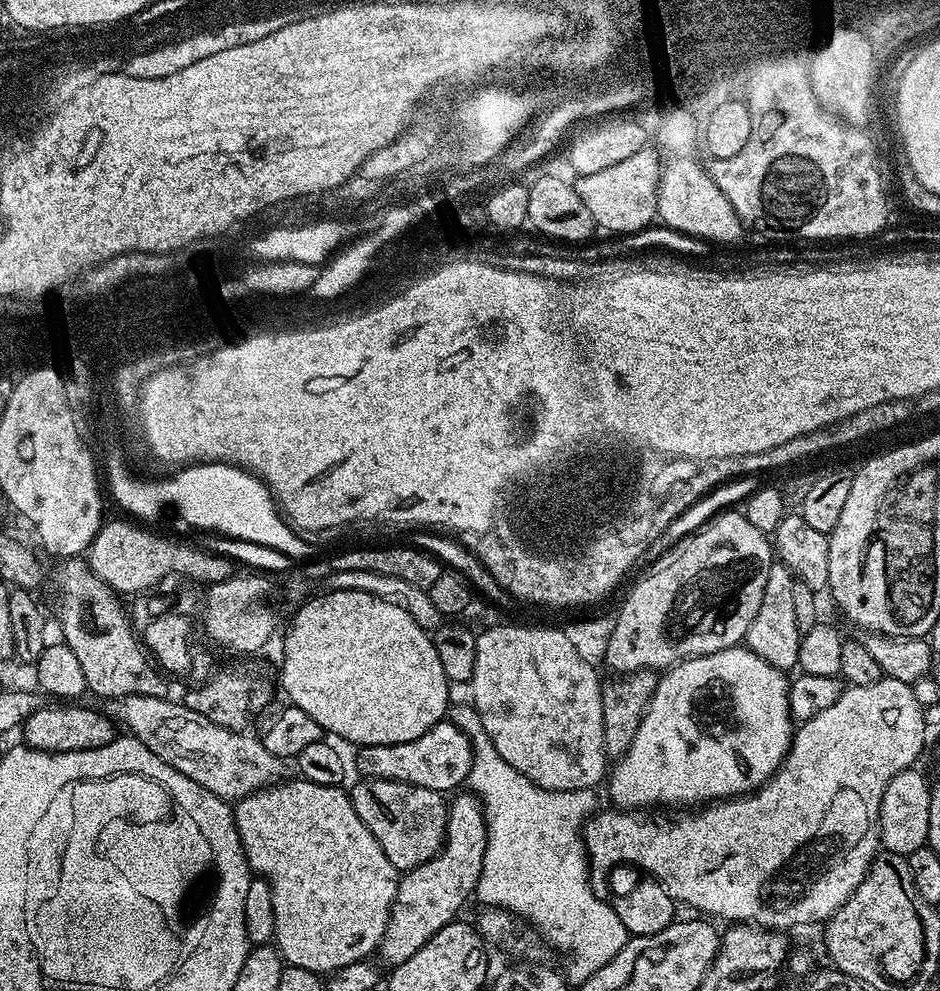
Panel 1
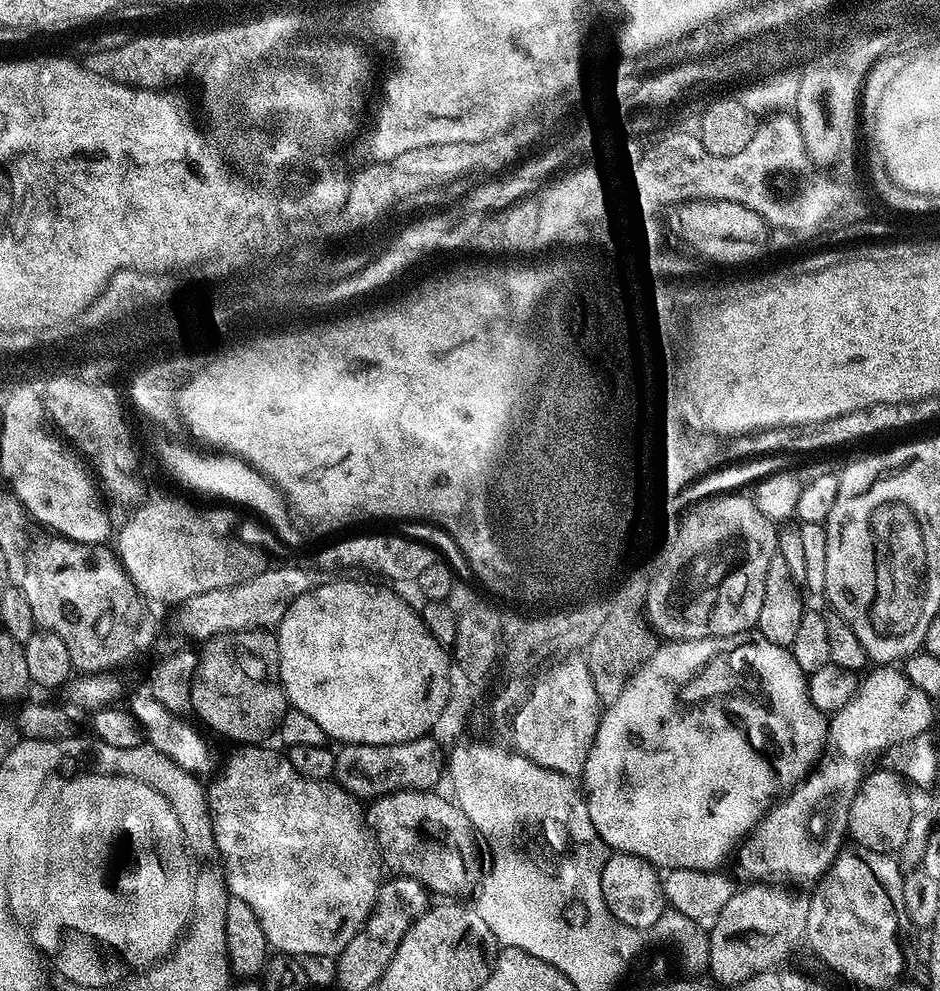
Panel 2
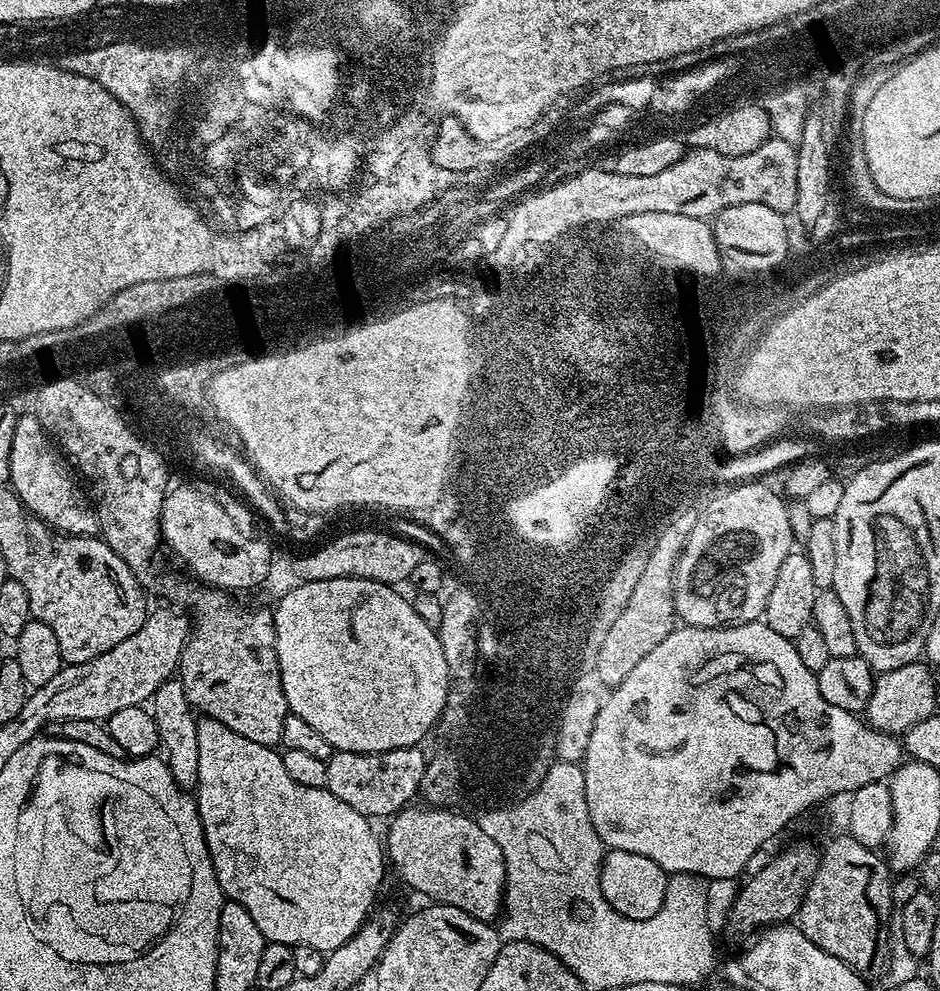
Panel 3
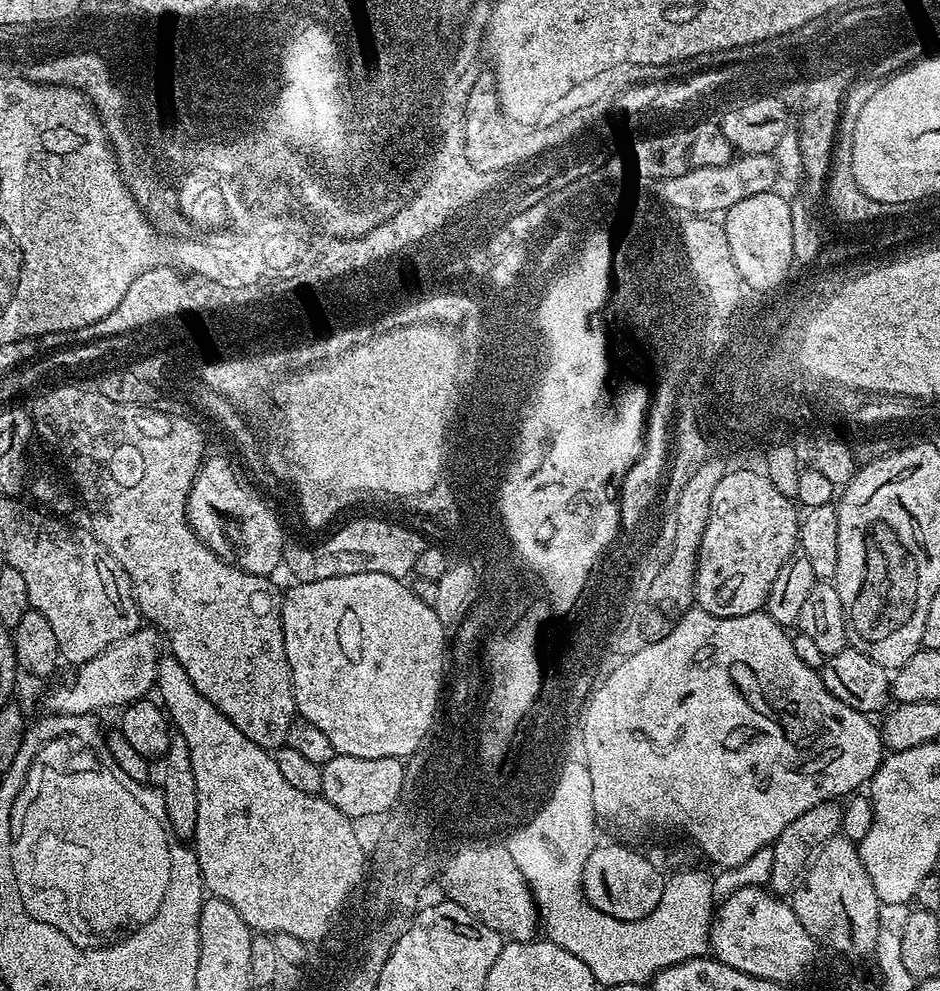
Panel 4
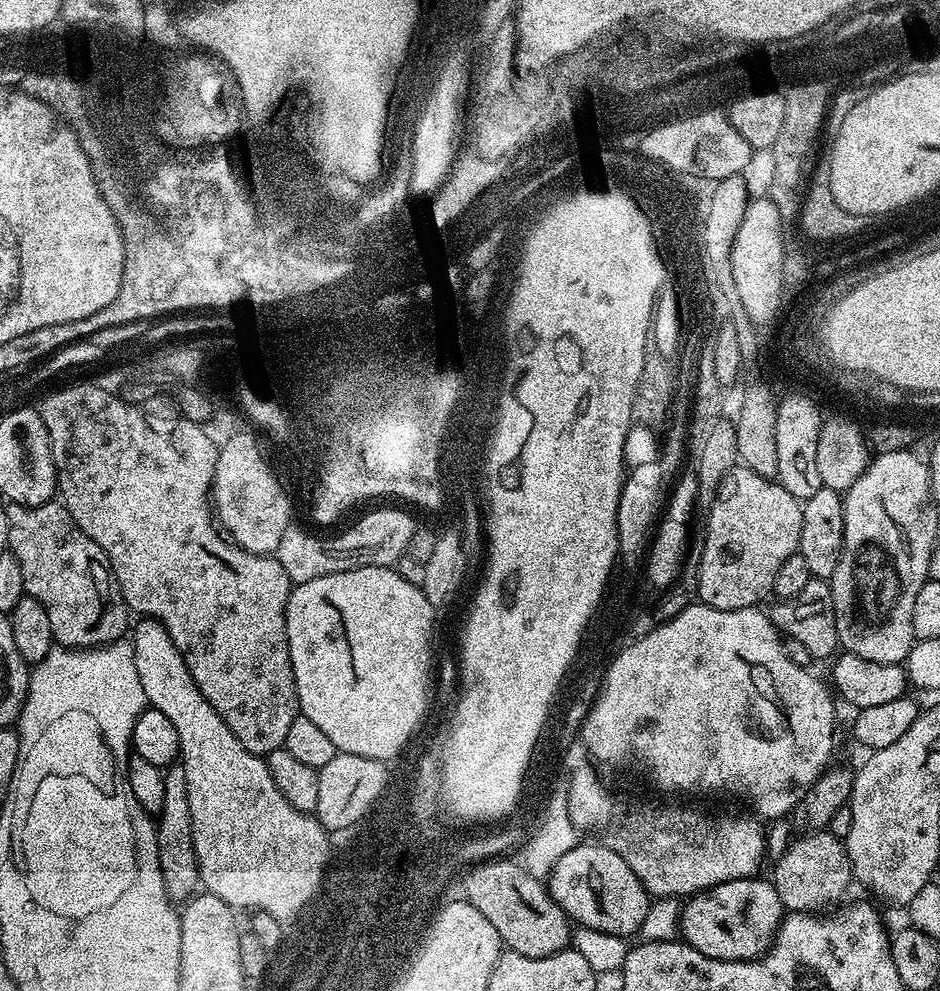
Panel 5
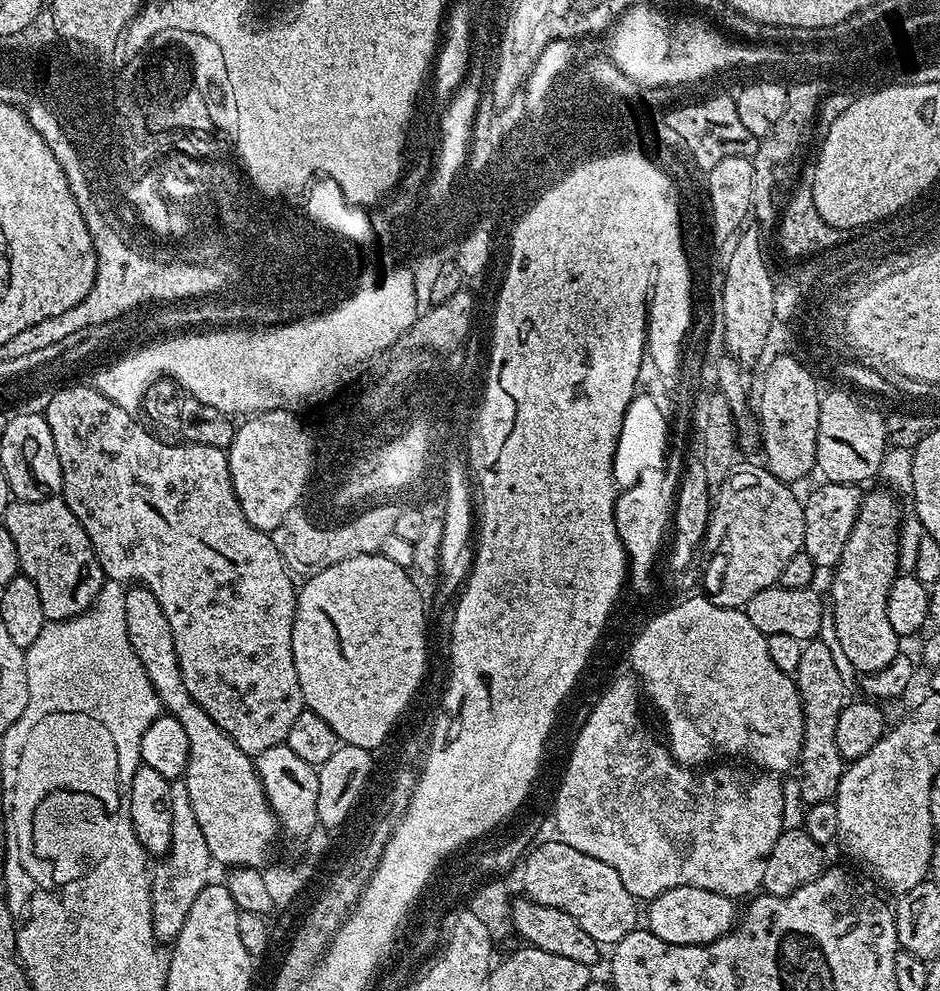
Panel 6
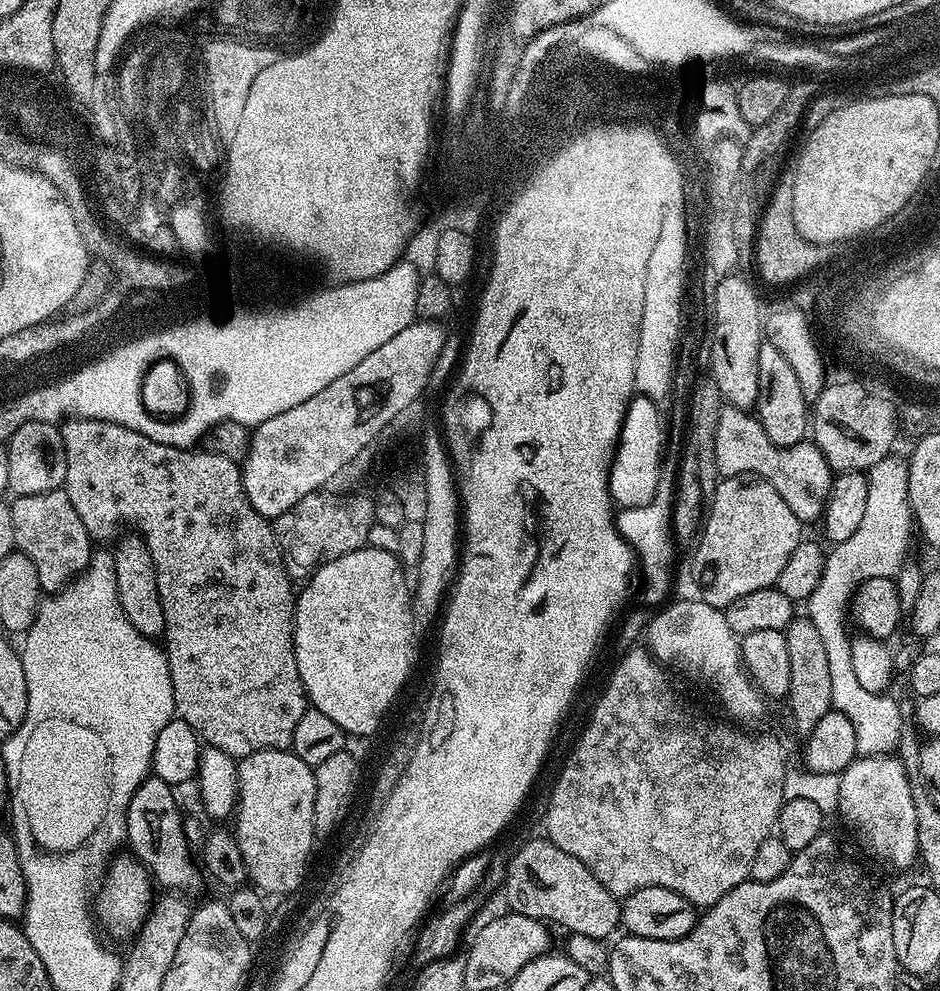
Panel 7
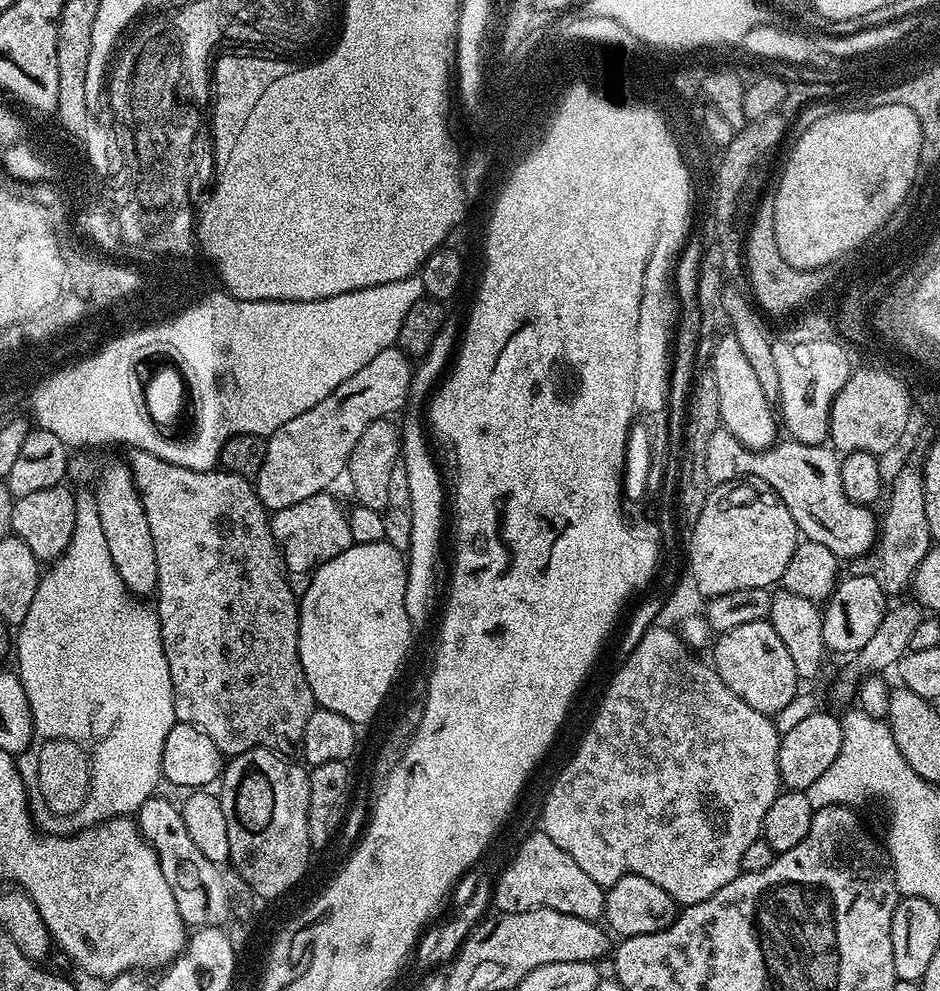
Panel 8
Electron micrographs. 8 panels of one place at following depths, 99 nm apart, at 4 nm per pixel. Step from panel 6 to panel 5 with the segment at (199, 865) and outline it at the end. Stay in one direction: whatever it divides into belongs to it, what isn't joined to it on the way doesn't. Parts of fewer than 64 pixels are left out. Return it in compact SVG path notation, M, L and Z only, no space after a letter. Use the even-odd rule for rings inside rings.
M177 762L168 765L164 781L166 782L166 795L162 798L162 810L158 813L156 820L158 854L169 896L173 901L184 902L197 891L200 884L200 872L196 868L194 826L190 814L190 794L183 763Z

